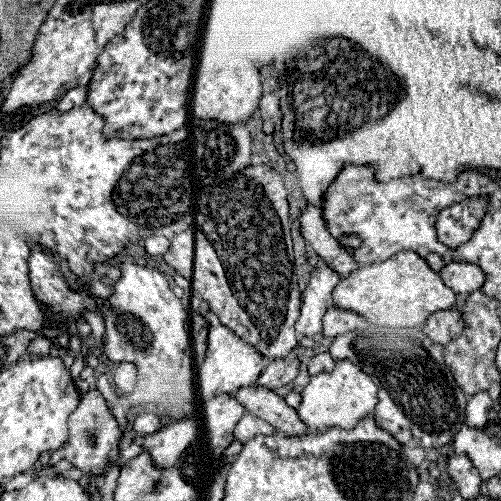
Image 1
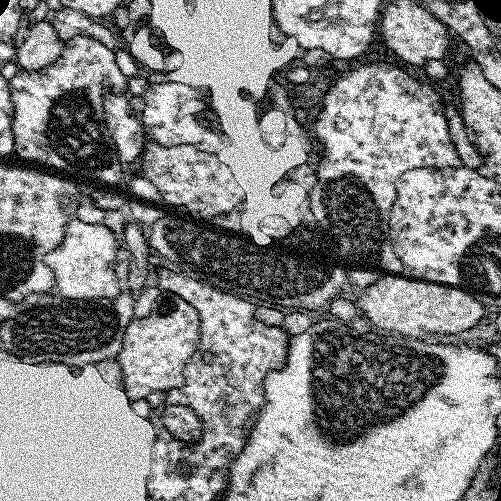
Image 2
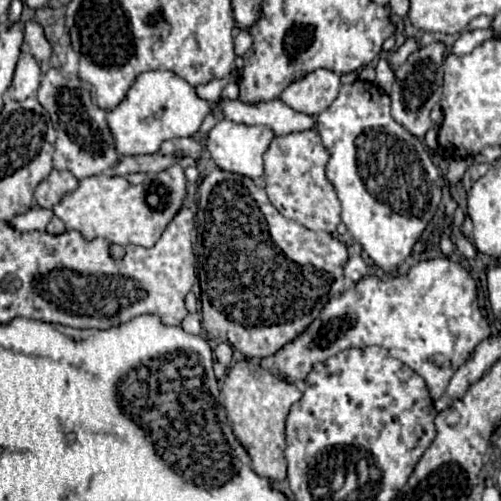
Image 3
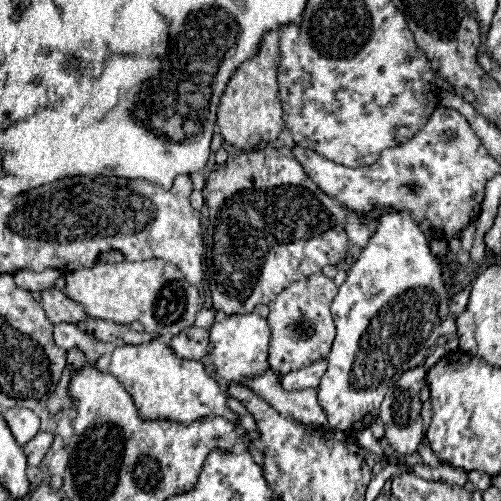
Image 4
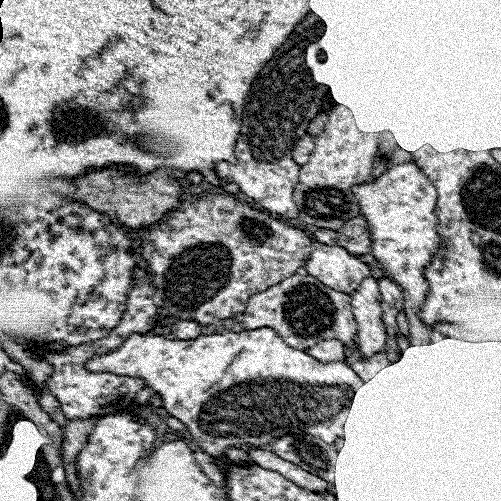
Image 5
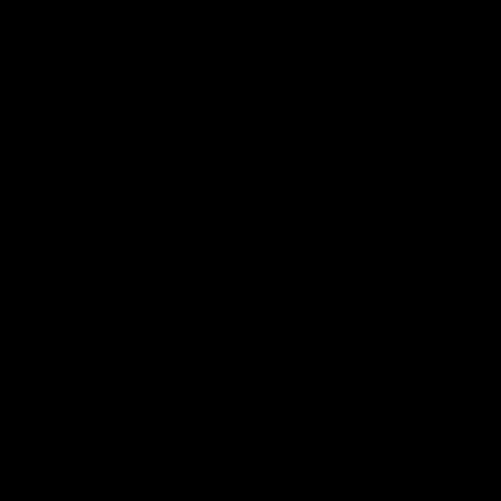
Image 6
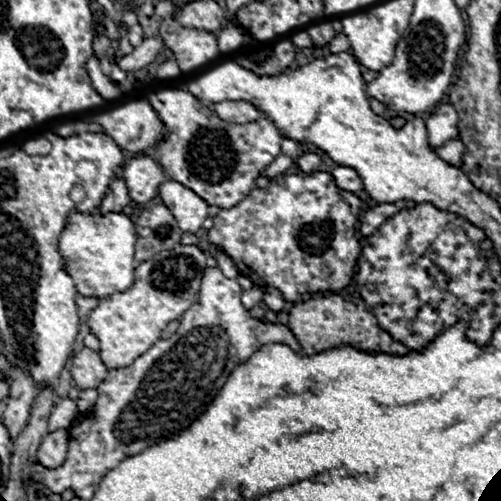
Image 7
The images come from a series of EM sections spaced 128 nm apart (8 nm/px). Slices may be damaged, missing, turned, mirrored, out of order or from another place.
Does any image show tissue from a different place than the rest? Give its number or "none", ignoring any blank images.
none

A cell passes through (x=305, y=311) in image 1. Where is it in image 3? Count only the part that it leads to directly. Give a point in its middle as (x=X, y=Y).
(x=71, y=281)

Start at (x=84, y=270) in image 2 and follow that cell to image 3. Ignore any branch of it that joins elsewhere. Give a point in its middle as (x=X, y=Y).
(x=160, y=105)

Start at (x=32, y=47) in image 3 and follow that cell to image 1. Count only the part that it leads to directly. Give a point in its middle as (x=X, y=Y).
(x=467, y=479)

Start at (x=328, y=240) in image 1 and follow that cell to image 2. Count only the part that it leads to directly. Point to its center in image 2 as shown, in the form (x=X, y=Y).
(x=270, y=318)

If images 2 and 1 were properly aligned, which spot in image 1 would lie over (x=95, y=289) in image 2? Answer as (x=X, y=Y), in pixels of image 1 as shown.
(x=361, y=373)

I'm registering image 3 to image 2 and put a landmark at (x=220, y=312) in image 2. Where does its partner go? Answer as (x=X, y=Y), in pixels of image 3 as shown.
(x=169, y=251)

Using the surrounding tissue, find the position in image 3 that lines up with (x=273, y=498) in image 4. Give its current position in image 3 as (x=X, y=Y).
(x=269, y=5)

